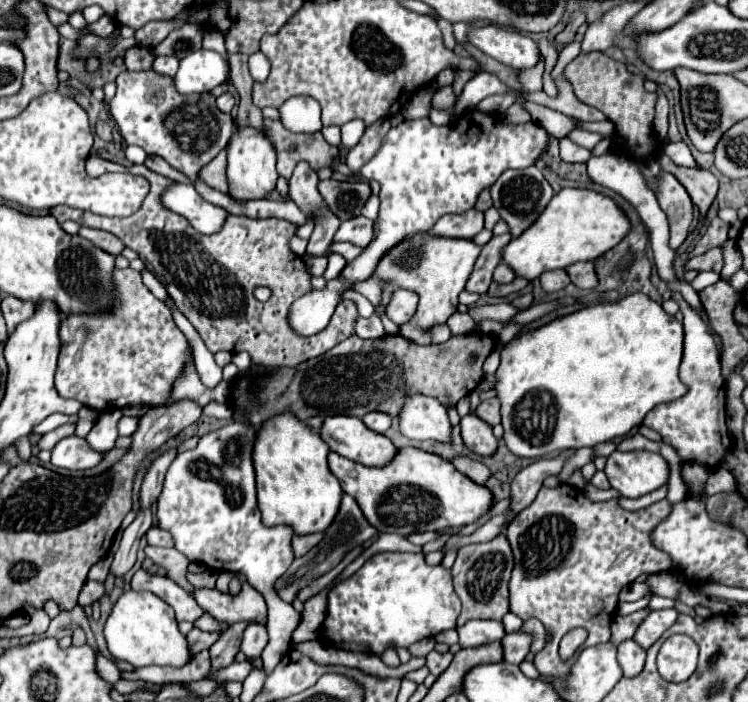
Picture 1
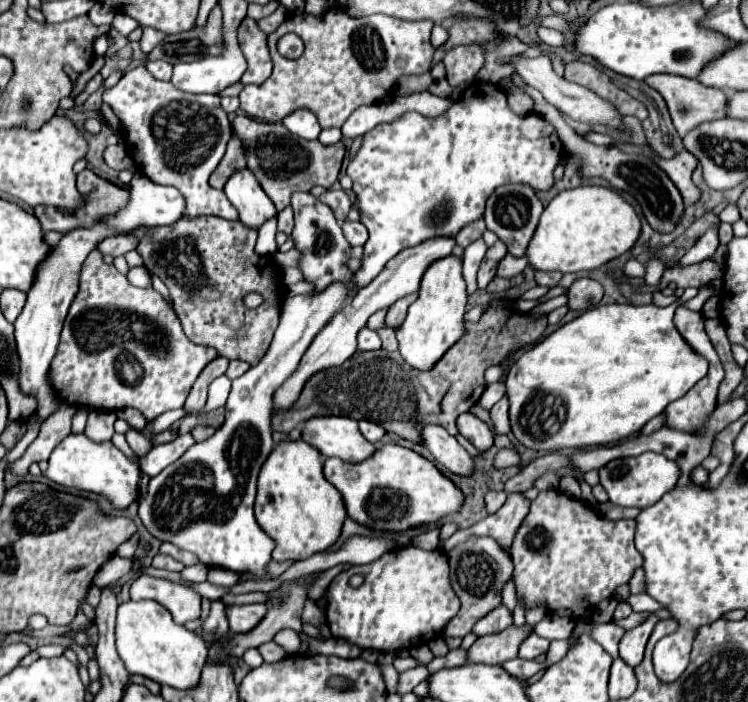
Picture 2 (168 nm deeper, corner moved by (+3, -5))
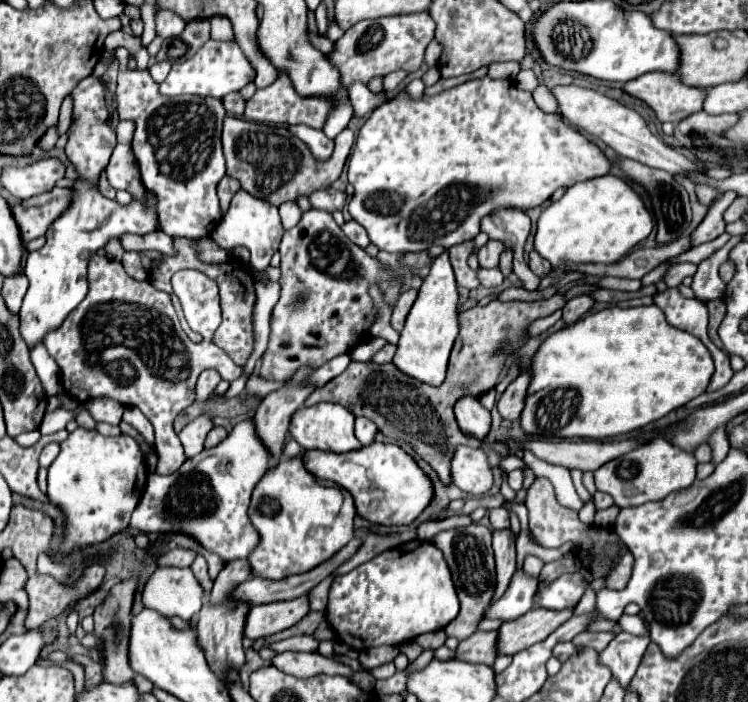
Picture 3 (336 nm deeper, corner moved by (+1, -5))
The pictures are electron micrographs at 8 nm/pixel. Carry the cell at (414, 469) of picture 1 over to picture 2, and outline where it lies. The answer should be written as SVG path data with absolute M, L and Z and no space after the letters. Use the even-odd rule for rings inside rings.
M382 445L364 463L326 459L324 477L342 493L348 515L374 531L408 531L422 525L436 525L444 517L458 513L464 505L464 493L452 479L440 473L426 457L400 445Z

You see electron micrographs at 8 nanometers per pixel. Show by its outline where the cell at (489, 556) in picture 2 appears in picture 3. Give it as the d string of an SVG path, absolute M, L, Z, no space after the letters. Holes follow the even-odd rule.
M472 523L462 529L448 529L440 531L432 543L444 553L446 563L452 571L452 581L458 591L460 599L460 613L458 617L444 629L448 637L456 637L458 641L468 639L476 629L484 609L490 605L496 587L496 569L494 569L494 553L492 553L492 531L480 523Z

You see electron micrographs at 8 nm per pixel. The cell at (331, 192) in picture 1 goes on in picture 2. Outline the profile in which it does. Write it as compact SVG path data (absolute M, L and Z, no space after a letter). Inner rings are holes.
M328 189L328 191L324 191L318 199L320 199L322 203L326 203L326 205L334 211L334 215L336 215L336 219L338 219L340 223L346 221L348 211L350 211L350 207L352 207L352 197L350 197L350 193L346 193L344 189L338 189L338 191Z

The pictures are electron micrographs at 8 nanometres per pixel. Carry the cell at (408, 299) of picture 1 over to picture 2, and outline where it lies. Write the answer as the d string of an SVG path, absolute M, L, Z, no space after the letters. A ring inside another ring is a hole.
M412 293L412 295L406 295L406 297L402 297L400 301L396 301L394 305L390 305L388 307L388 313L386 313L386 327L392 327L392 329L398 329L400 325L402 325L402 321L406 319L406 311L408 311L408 307L416 301L416 293Z

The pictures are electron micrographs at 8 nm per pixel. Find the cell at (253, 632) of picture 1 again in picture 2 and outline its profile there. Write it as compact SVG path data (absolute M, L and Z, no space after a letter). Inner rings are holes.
M274 641L262 643L262 645L258 647L258 651L260 651L260 655L264 657L264 661L268 661L268 663L274 663L274 661L280 661L280 659L286 657L286 651L284 651L280 645L276 645Z

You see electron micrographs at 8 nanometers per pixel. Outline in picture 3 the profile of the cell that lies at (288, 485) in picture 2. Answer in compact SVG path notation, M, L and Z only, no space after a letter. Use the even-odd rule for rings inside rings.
M300 457L280 461L270 469L252 491L248 517L260 535L258 545L248 555L250 573L268 581L282 581L290 575L318 567L338 553L354 537L352 495L310 475Z

